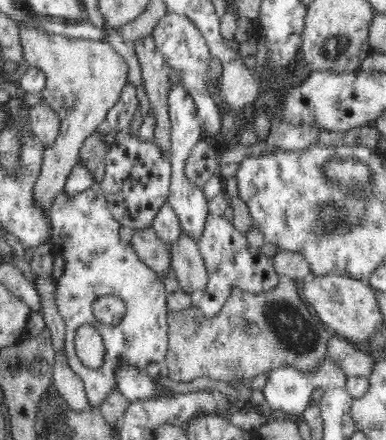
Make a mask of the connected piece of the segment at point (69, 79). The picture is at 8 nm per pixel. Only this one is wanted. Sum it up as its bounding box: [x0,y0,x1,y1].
[17,23,128,216]

